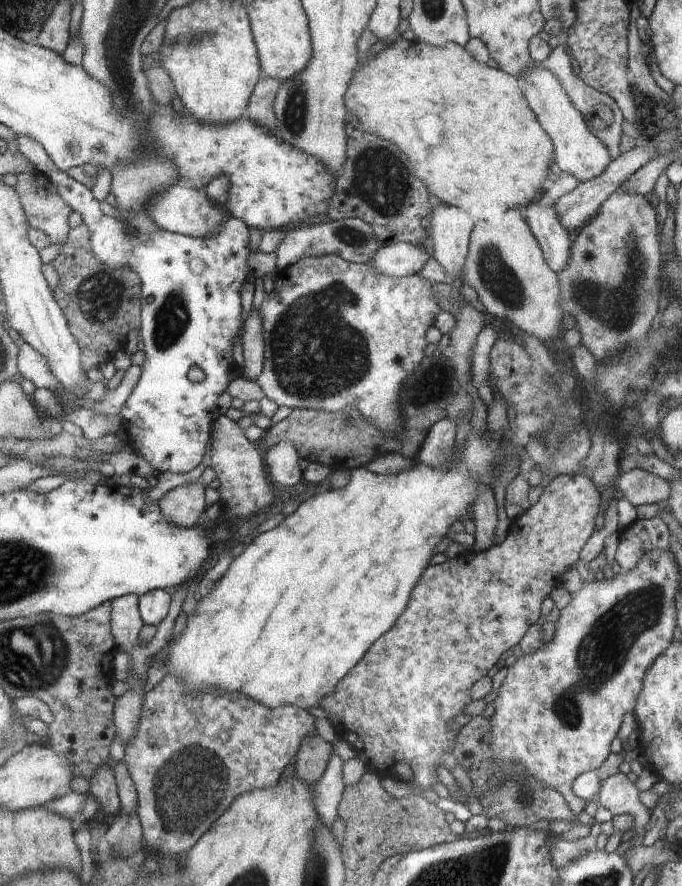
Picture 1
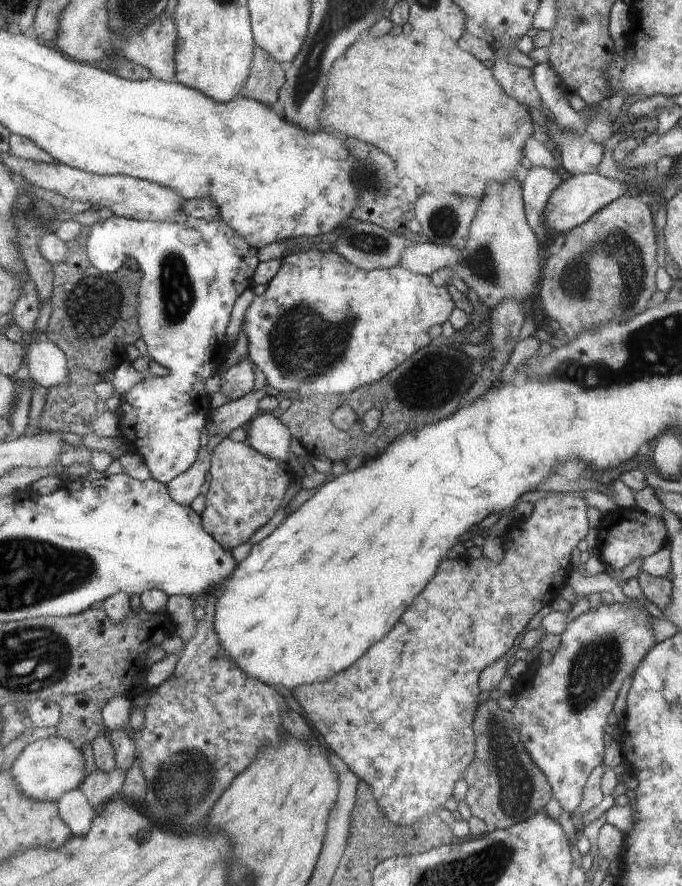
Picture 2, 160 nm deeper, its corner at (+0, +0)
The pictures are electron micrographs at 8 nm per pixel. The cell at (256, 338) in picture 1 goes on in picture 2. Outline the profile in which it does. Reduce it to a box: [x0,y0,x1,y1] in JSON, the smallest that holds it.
[220,356,255,400]

